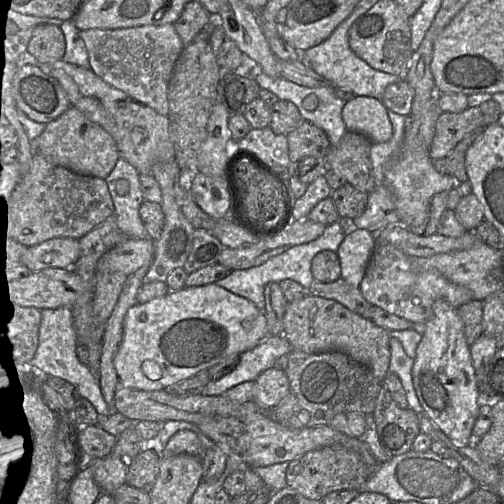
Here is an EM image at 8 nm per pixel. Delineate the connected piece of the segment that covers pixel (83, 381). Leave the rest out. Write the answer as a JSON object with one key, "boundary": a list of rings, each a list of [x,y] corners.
{"boundary":[[[71,308],[40,309],[39,345],[31,361],[31,368],[36,368],[46,375],[58,377],[72,384],[81,398],[88,400],[100,416],[112,413],[107,405],[99,385],[99,377],[92,374],[89,367],[81,363],[77,357],[77,335],[73,325]]]}

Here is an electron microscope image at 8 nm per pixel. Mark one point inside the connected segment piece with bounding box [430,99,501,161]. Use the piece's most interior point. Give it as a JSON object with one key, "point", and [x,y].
{"point":[450,128]}

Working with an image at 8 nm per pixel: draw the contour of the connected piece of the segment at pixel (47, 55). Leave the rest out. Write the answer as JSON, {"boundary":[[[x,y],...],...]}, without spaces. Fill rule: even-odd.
{"boundary":[[[44,23],[34,27],[28,50],[37,64],[62,60],[66,51],[66,42],[60,26]]]}

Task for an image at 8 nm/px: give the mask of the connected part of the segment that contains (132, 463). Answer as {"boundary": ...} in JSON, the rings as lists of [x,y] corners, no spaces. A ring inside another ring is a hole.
{"boundary":[[[142,449],[127,462],[127,483],[150,493],[160,472],[160,456],[151,449]]]}

